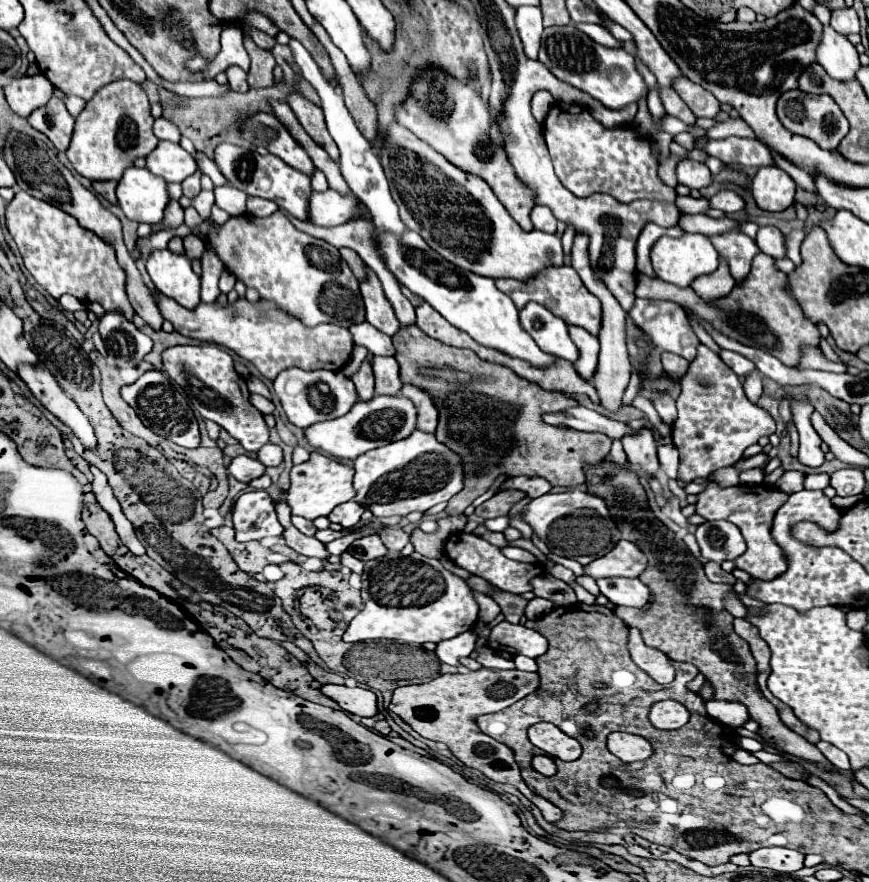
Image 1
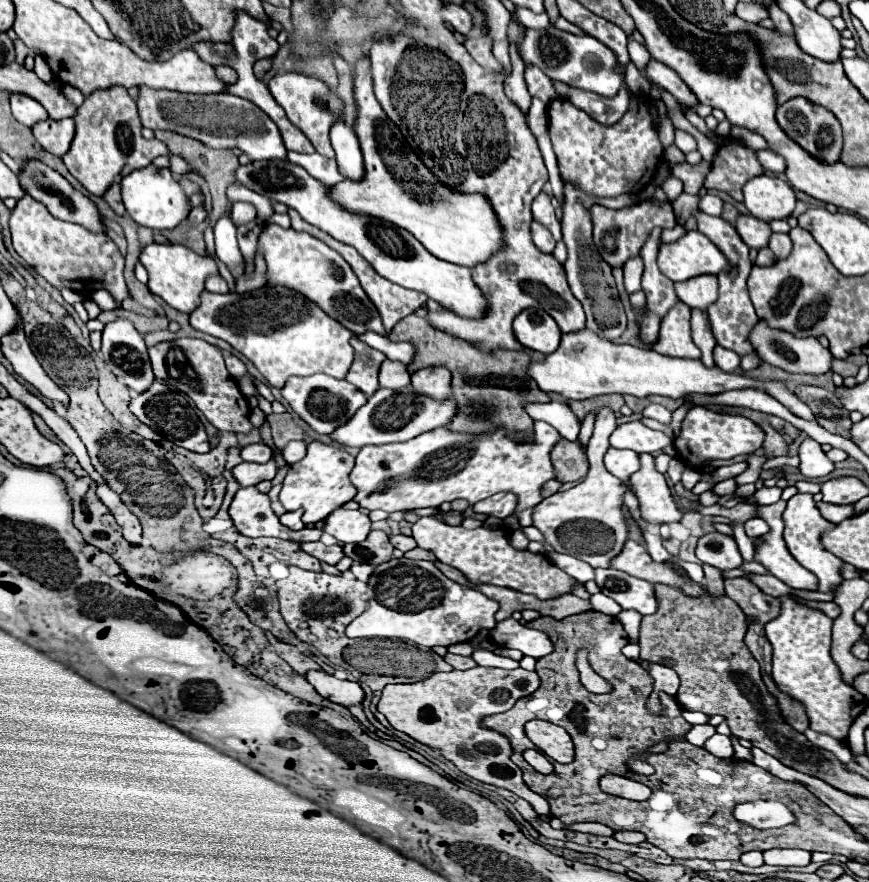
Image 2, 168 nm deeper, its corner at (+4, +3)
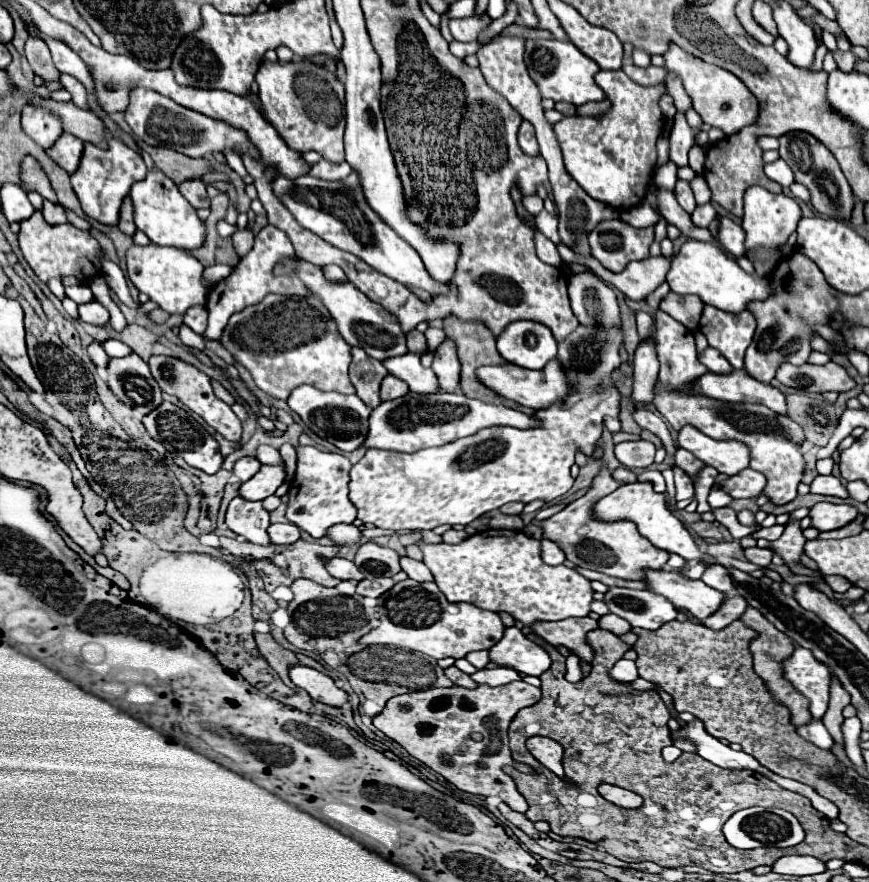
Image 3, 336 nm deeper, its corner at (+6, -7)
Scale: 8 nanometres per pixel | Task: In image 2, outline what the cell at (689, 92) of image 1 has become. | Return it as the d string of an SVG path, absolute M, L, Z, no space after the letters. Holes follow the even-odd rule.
M651 58L651 60L647 62L647 66L645 66L645 76L647 76L653 84L657 84L657 86L665 88L667 92L671 92L679 102L689 104L689 106L697 106L697 104L699 104L697 98L695 98L695 94L693 94L693 92L687 88L687 84L679 78L679 74L677 74L673 68L667 68L667 66L659 64L659 60Z

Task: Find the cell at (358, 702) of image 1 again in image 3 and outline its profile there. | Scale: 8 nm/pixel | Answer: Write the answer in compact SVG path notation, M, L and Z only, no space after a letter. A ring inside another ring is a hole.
M299 664L299 666L291 666L289 676L295 686L303 688L317 702L323 702L333 708L341 708L343 704L349 702L349 694L345 690L337 688L335 682L327 674L321 674L313 668Z

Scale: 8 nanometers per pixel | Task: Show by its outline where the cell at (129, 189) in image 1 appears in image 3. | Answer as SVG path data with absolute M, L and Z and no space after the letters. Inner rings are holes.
M141 150L140 155L147 166L147 176L145 180L135 182L129 192L137 230L145 232L149 240L157 246L175 246L181 250L199 248L205 240L205 224L199 220L197 210L185 200L173 180L169 180L159 170L153 170L154 162L147 152Z

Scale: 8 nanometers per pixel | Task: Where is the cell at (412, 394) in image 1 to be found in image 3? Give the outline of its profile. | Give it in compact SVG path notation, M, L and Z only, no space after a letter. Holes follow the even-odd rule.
M443 340L441 346L435 350L431 368L437 374L439 390L455 392L459 388L459 360L455 352L455 344L451 340Z

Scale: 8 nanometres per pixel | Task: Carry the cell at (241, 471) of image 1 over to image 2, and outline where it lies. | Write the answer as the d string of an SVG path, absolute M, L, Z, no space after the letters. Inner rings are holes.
M269 460L267 464L239 464L233 468L233 476L241 486L257 486L263 480L275 478L275 460Z

